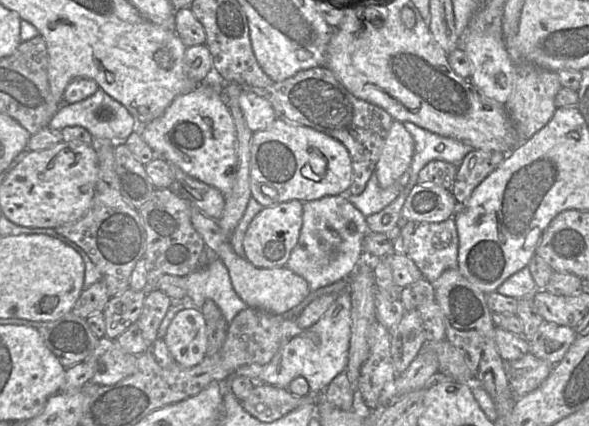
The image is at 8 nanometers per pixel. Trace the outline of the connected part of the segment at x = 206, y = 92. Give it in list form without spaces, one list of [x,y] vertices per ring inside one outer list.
[[[202,84],[193,91],[177,96],[160,117],[142,126],[140,136],[152,148],[155,157],[175,164],[186,174],[215,187],[223,195],[230,193],[237,165],[236,129],[231,113],[221,96],[221,88]]]

